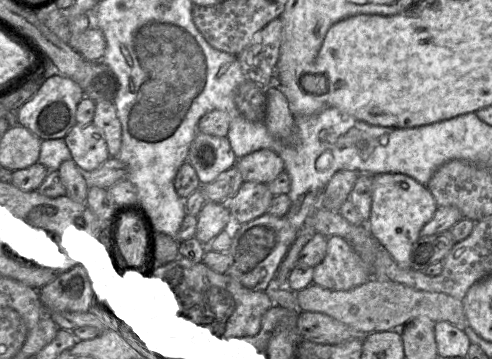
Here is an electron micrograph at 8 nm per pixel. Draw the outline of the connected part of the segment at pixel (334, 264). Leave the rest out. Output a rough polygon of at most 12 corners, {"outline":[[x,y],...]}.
{"outline":[[327,238],[312,284],[347,293],[371,279],[351,245]]}

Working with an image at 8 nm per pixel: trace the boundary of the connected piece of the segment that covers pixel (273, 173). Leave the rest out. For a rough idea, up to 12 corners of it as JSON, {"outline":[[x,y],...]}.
{"outline":[[269,149],[236,161],[244,182],[267,184],[285,171]]}

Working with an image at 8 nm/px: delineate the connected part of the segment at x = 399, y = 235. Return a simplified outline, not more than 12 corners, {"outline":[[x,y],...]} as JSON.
{"outline":[[373,175],[366,226],[398,267],[410,267],[437,207],[427,186]]}

